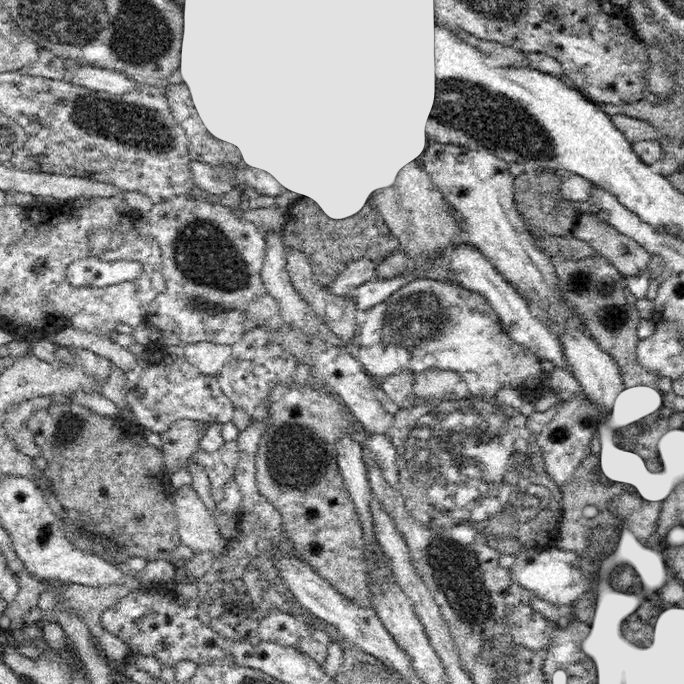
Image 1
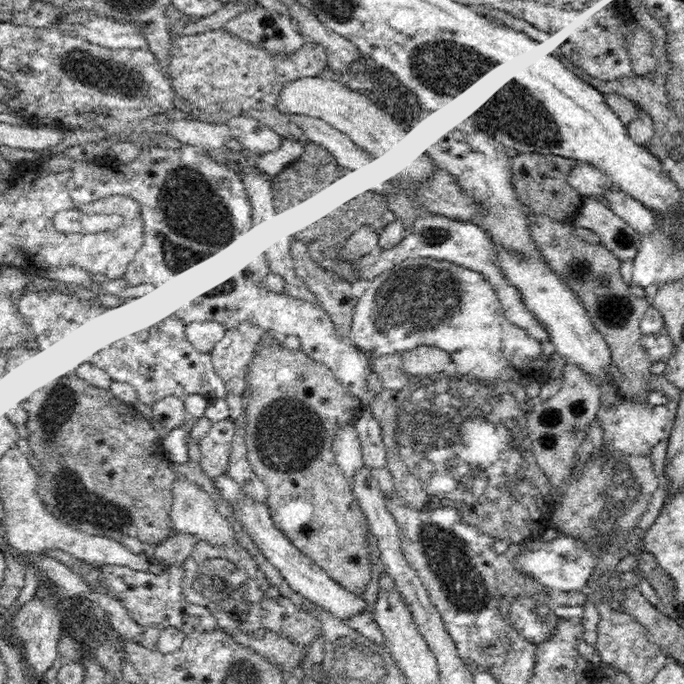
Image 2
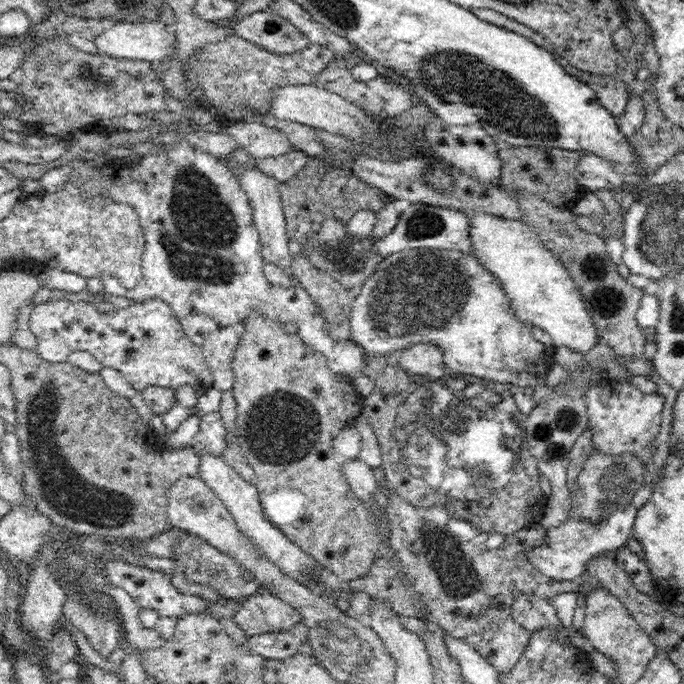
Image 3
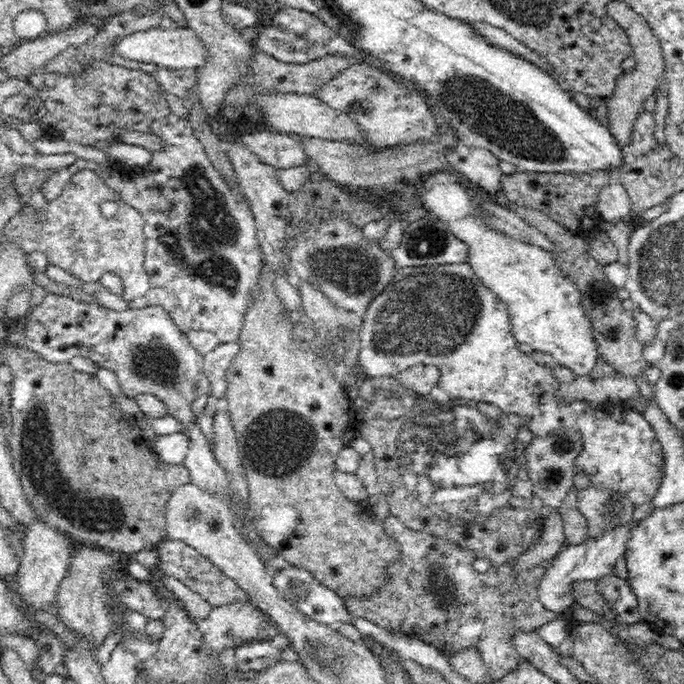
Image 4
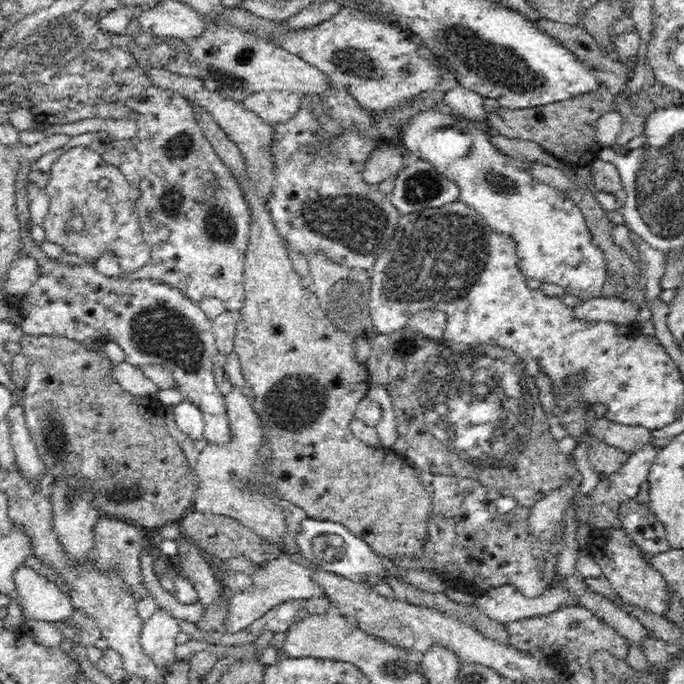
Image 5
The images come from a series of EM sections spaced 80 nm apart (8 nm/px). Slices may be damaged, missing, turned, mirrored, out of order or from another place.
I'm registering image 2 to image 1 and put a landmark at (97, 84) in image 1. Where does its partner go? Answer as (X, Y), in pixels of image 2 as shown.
(87, 37)

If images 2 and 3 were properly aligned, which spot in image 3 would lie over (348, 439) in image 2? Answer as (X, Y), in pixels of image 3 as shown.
(345, 434)

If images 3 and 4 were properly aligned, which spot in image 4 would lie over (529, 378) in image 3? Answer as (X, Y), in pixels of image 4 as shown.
(529, 403)

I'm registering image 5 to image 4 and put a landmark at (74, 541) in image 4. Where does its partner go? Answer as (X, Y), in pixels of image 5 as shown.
(101, 519)

